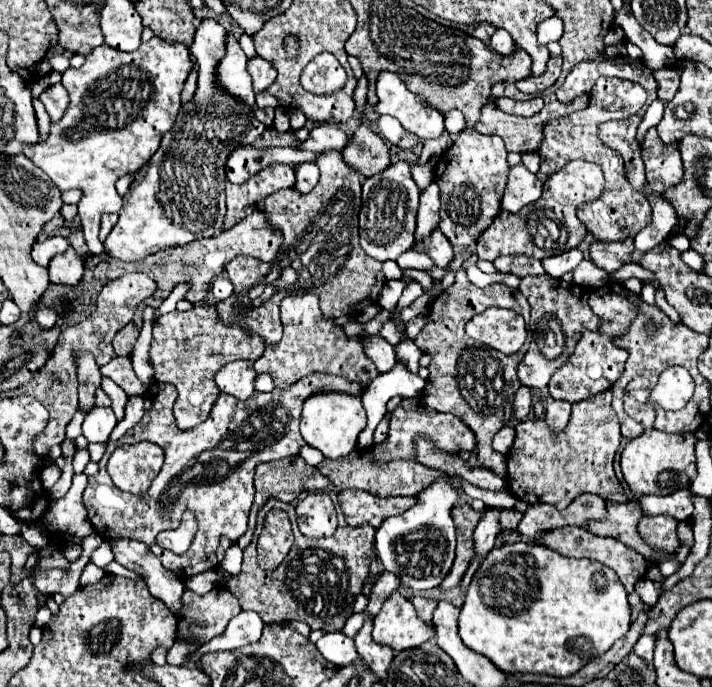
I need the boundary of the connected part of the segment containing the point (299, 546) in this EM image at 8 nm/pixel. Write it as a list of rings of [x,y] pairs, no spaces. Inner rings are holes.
[[[339,521],[335,537],[309,539],[299,531],[297,543],[291,553],[275,571],[263,571],[257,565],[255,541],[245,549],[243,567],[239,575],[233,575],[225,587],[235,593],[243,611],[255,611],[259,617],[269,621],[305,621],[313,631],[323,629],[327,633],[341,631],[347,617],[353,613],[351,605],[361,593],[361,587],[369,573],[369,563],[375,557],[375,529],[371,525],[351,527]]]

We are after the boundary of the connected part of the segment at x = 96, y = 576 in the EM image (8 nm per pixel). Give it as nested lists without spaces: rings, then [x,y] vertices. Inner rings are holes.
[[[89,563],[89,565],[85,567],[85,571],[81,574],[79,585],[81,585],[81,587],[85,587],[85,585],[93,585],[93,583],[97,583],[103,575],[105,575],[105,573],[103,573],[103,569],[99,569],[97,565]]]

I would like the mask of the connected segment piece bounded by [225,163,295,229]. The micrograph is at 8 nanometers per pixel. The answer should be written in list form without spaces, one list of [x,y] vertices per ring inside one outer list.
[[[267,165],[267,169],[261,169],[255,177],[245,181],[243,185],[227,183],[227,217],[225,217],[225,229],[231,229],[235,223],[239,223],[243,217],[251,215],[253,211],[261,211],[265,197],[295,185],[295,171],[289,165]]]

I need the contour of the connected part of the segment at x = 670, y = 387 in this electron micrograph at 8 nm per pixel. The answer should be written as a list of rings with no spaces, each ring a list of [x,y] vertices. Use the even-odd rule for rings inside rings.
[[[669,367],[661,373],[657,387],[651,391],[651,401],[663,409],[683,409],[693,395],[693,379],[685,367]]]

